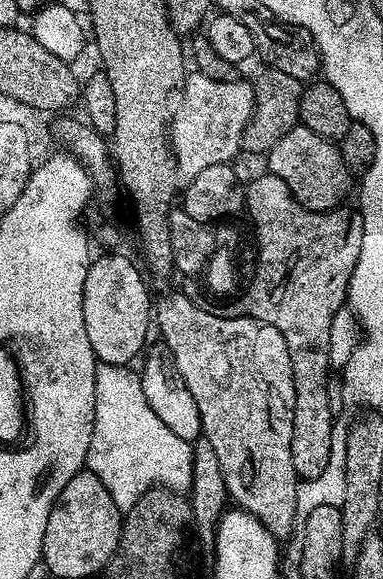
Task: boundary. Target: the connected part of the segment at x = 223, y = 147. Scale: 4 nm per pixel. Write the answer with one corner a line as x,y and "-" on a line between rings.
192,71
185,76
179,97
180,106
177,109
175,106
170,117
170,144
177,178
187,183
194,175
206,171
206,167
235,162
236,152
241,152
244,132
256,109
256,91
251,80
219,81

